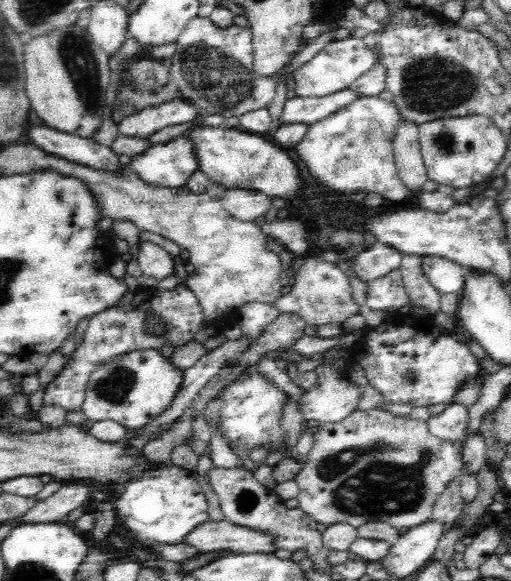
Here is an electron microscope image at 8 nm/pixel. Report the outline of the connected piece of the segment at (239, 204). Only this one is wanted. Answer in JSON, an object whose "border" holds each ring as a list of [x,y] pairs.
{"border":[[[227,189],[221,198],[224,209],[240,221],[254,221],[270,209],[272,199],[260,191]]]}

